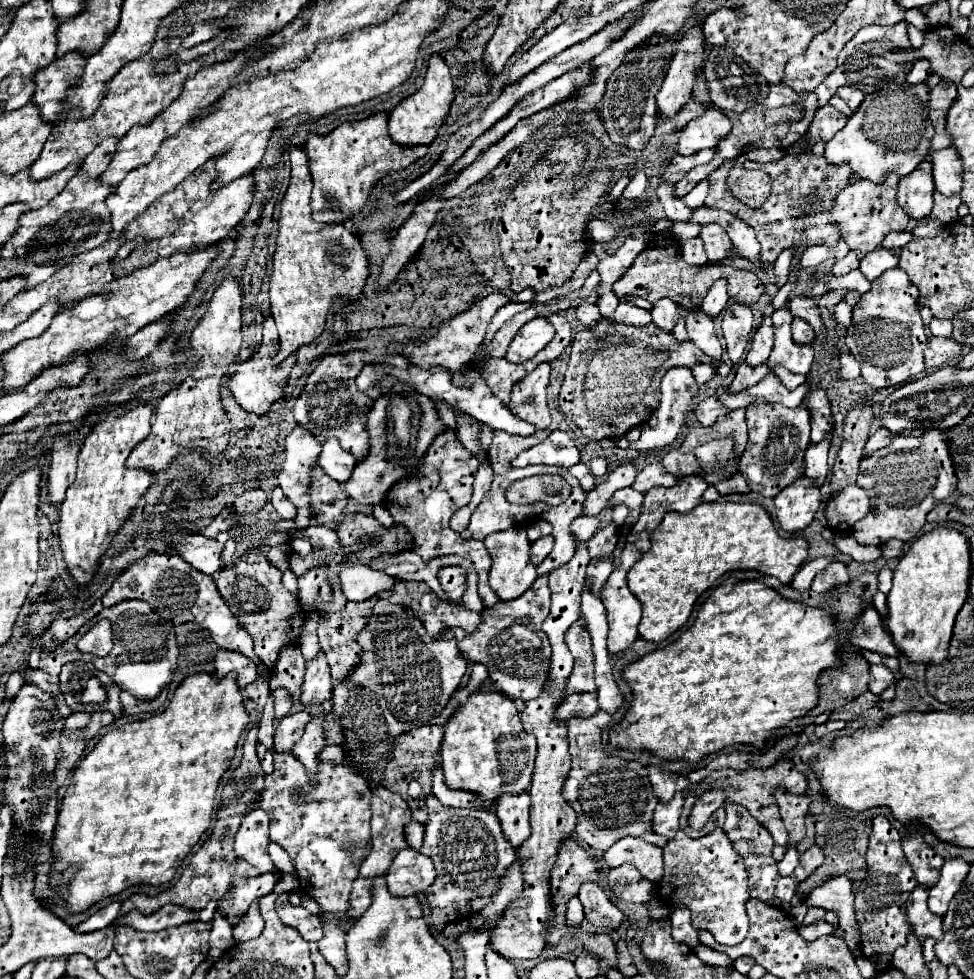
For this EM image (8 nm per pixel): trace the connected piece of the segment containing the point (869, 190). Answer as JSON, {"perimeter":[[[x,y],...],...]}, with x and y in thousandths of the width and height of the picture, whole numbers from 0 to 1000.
{"perimeter":[[[912,178],[912,182],[906,188],[895,188],[893,184],[879,184],[867,192],[854,212],[852,212],[852,227],[862,231],[862,243],[881,259],[881,264],[887,264],[891,257],[903,251],[908,241],[916,235],[928,235],[932,229],[932,219],[920,208],[920,192],[922,192],[924,180]]]}

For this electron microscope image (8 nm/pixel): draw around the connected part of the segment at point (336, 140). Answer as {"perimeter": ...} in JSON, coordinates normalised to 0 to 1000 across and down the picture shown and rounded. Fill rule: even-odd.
{"perimeter":[[[390,114],[370,125],[353,125],[337,139],[320,137],[312,153],[316,157],[318,178],[322,184],[318,204],[322,225],[331,229],[353,229],[355,225],[370,219],[370,215],[378,204],[378,198],[392,180],[419,172],[423,165],[427,165],[439,155],[439,149],[413,153],[413,149],[400,143],[398,118]],[[407,155],[415,157],[407,159]]]}

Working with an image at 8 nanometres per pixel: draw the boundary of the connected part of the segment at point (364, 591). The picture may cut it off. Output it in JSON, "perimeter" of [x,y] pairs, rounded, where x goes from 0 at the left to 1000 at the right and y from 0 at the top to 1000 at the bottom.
{"perimeter":[[[349,576],[347,582],[349,582],[351,605],[357,613],[363,613],[363,615],[374,615],[396,603],[402,603],[402,599],[407,594],[407,590],[402,590],[390,582],[382,582],[378,578]]]}

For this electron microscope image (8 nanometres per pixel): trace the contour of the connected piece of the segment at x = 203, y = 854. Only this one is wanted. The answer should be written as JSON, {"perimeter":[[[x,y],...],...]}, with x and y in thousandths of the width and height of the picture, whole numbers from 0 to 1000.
{"perimeter":[[[230,850],[230,854],[222,854],[222,856],[228,856],[228,858],[220,858],[216,854],[207,862],[207,866],[195,876],[193,887],[189,889],[187,897],[179,903],[179,907],[168,909],[168,911],[164,911],[162,915],[156,915],[156,917],[154,915],[150,917],[148,913],[138,913],[136,917],[131,917],[125,923],[123,936],[129,936],[136,930],[142,930],[148,936],[152,936],[152,934],[164,930],[168,923],[183,923],[183,925],[189,925],[189,927],[195,927],[195,930],[207,930],[216,919],[226,919],[234,911],[234,903],[236,903],[238,895],[251,891],[253,880],[244,878],[244,874],[240,872],[240,866],[238,866],[240,864],[240,852],[238,850]]]}

